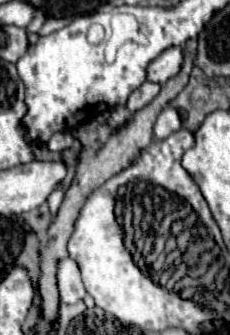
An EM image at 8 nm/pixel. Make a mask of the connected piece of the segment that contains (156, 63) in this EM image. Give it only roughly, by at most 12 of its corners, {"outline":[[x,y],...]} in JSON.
{"outline":[[164,50],[146,68],[146,80],[162,84],[182,66],[182,50]]}

